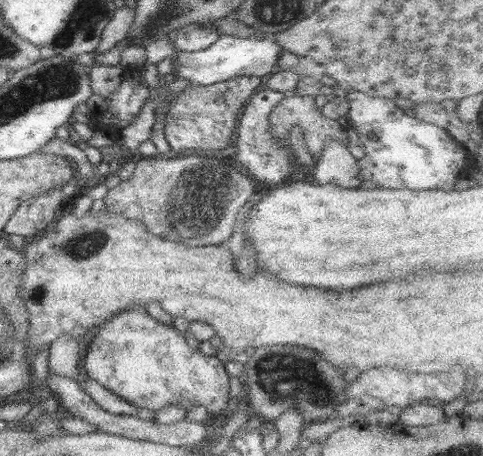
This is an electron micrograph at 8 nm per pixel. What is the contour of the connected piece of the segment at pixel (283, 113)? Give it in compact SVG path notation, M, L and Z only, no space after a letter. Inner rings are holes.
M288 94L284 97L284 100L280 100L274 107L274 110L270 113L270 133L280 141L285 142L289 136L289 132L293 126L300 126L306 141L306 146L310 154L315 160L322 155L322 149L324 149L324 143L328 137L332 139L340 139L344 145L349 143L346 129L343 128L336 120L328 120L322 116L321 110L316 107L315 97L312 95L298 96L296 94Z

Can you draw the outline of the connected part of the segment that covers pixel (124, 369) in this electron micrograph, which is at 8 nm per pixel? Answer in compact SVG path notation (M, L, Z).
M136 304L136 309L124 310L120 312L117 316L114 316L111 320L108 320L106 323L102 323L98 328L98 334L95 338L92 339L89 344L89 349L87 350L87 355L85 357L84 368L86 369L88 378L96 380L96 382L102 384L108 390L111 390L115 394L121 396L124 400L131 402L137 408L148 408L154 410L155 412L164 408L166 405L182 405L186 410L190 411L194 406L204 405L208 414L213 414L218 419L221 414L226 410L228 406L228 401L230 399L230 385L229 385L229 374L225 371L225 364L222 363L215 356L207 356L202 354L200 351L193 351L190 346L186 343L185 337L181 331L177 330L174 327L166 326L160 322L156 323L156 320L153 320L148 314L145 314L145 310L142 309L142 306Z

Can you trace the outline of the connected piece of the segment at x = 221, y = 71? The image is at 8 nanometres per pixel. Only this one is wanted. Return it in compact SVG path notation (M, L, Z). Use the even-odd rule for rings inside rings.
M221 35L218 40L206 48L206 50L198 50L196 52L180 51L176 54L176 62L174 63L175 75L190 80L194 85L209 85L222 82L236 76L259 76L266 78L275 70L278 62L278 56L282 52L282 45L276 43L276 39L272 35L264 37L248 37L240 38L234 35Z

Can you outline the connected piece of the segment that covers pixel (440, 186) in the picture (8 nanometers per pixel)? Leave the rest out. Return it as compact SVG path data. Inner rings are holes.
M346 90L344 93L349 104L346 116L349 118L350 127L356 130L362 148L366 150L366 155L358 159L358 170L364 184L378 188L392 188L392 190L400 190L400 188L444 190L444 192L454 190L454 184L465 173L466 149L448 133L447 129L406 115L390 97L373 97L354 90Z

